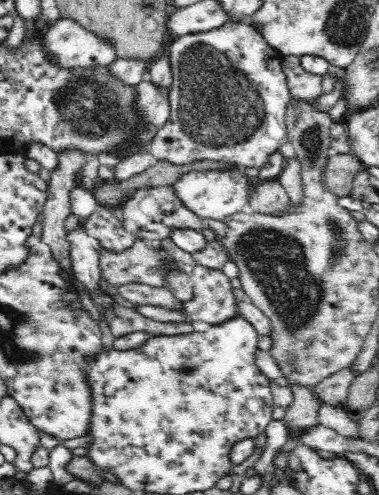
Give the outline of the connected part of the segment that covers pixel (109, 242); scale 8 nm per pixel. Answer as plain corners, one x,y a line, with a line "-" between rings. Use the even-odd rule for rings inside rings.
99,205
95,212
83,220
83,227
90,237
96,238
101,246
111,250
125,250
136,237
125,229
119,211
113,211
109,206

